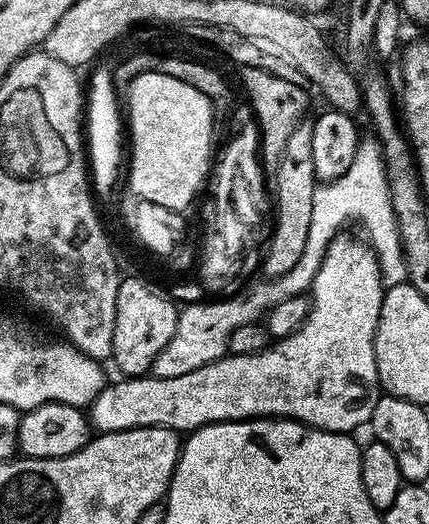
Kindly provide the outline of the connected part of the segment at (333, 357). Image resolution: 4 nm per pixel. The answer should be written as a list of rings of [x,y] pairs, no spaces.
[[[338,234],[327,246],[322,265],[315,274],[311,287],[311,303],[309,315],[305,321],[293,333],[281,339],[274,339],[263,350],[255,354],[239,354],[238,356],[226,354],[221,359],[211,362],[207,366],[199,366],[199,370],[191,370],[191,374],[179,374],[179,378],[159,378],[152,374],[135,376],[132,378],[117,378],[117,381],[106,383],[104,390],[88,405],[87,415],[89,423],[98,433],[118,432],[119,430],[131,430],[143,426],[159,426],[160,428],[172,428],[178,434],[188,434],[202,428],[204,424],[225,424],[228,420],[255,420],[258,418],[288,418],[298,420],[300,424],[309,424],[313,428],[322,428],[328,432],[356,433],[356,428],[361,428],[370,423],[375,414],[375,406],[383,394],[381,379],[375,366],[375,334],[377,323],[381,313],[381,299],[385,297],[385,288],[381,279],[381,267],[377,256],[364,239],[349,236],[350,234]]]

